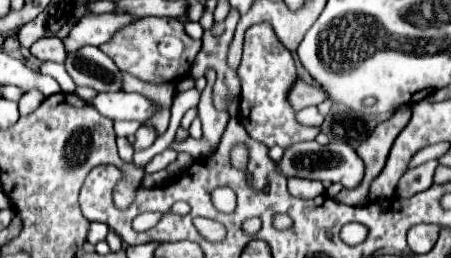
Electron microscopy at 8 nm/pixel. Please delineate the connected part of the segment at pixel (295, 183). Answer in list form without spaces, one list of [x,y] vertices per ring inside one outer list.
[[[289,179],[289,193],[301,199],[313,199],[325,193],[325,187],[321,181],[309,181],[309,179]]]

